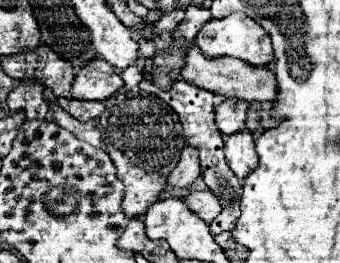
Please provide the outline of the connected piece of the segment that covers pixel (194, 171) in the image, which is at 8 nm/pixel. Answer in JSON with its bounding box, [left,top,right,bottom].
[168,147,200,187]

